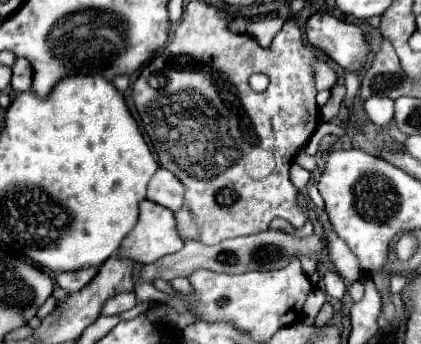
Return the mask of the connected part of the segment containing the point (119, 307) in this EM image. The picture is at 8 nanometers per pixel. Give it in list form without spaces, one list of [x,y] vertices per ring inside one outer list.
[[[123,292],[123,294],[113,296],[109,302],[105,302],[101,314],[105,314],[105,316],[115,316],[115,314],[121,314],[121,312],[125,312],[125,310],[131,310],[135,304],[137,304],[135,294],[133,294],[133,292]]]

